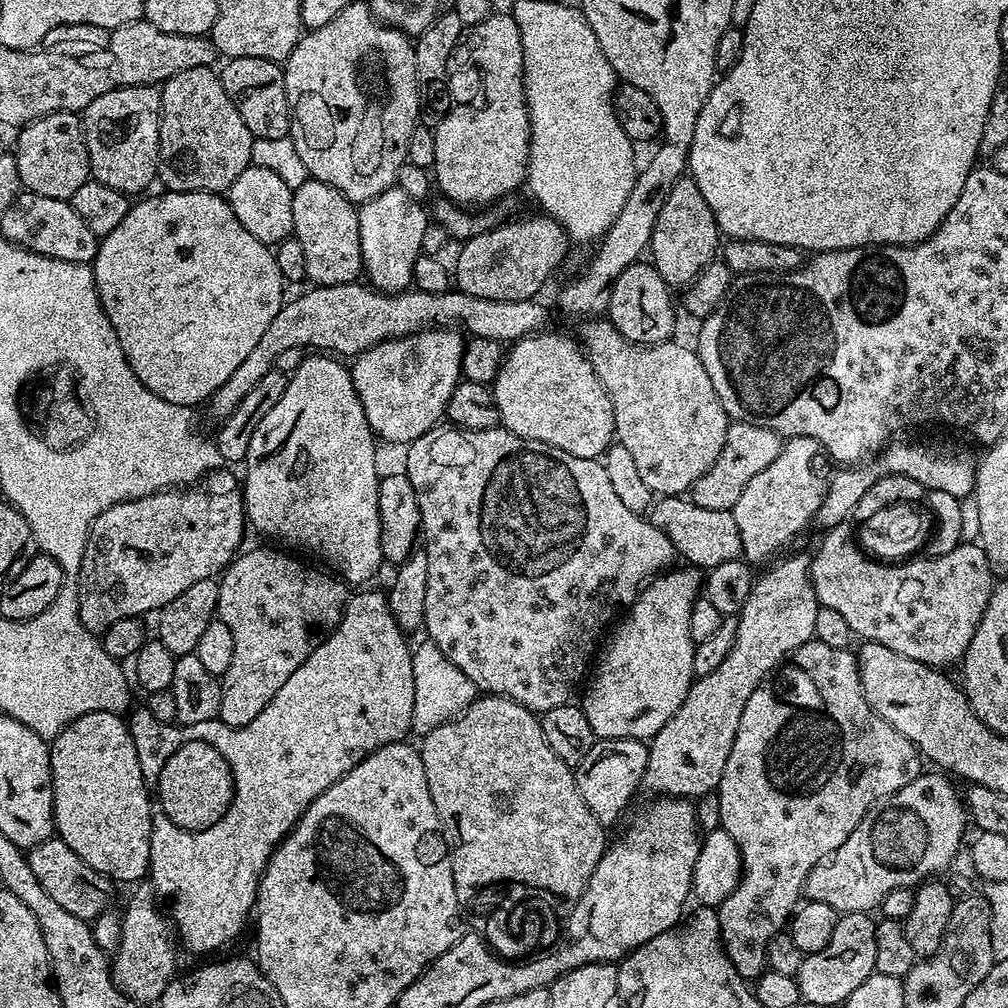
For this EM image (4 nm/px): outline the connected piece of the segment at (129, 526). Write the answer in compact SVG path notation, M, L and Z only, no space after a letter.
M209 472L191 486L169 488L155 492L146 498L127 500L110 506L92 523L88 532L86 550L82 554L78 606L82 626L93 634L103 634L118 618L143 617L144 612L155 613L165 608L182 590L194 586L194 582L219 577L236 559L244 540L246 517L244 514L244 490L241 481L232 472Z

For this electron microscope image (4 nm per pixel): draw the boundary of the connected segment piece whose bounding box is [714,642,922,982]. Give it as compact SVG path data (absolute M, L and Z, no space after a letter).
M819 642L813 643L811 648L812 653L808 656L808 672L804 668L785 667L775 679L760 684L758 690L754 690L754 694L750 694L750 702L746 702L746 710L742 710L742 722L738 722L738 734L734 738L730 758L726 758L726 770L722 770L720 787L714 796L717 806L720 807L719 827L726 834L730 834L730 838L736 843L736 849L740 851L742 869L734 894L730 894L730 898L726 898L718 905L720 940L724 944L724 949L734 970L738 970L738 974L745 982L755 981L757 976L766 971L770 942L789 927L790 917L804 896L804 883L810 870L814 870L814 866L818 866L818 862L822 862L822 858L826 858L834 850L838 850L838 846L842 846L842 842L846 842L846 838L850 838L850 834L854 834L854 826L858 826L858 822L862 822L862 818L870 809L875 808L890 794L902 790L902 786L914 782L914 778L921 775L922 772L922 767L920 768L922 757L910 742L910 738L898 734L898 730L894 730L894 726L890 726L890 722L886 722L878 714L874 714L874 710L866 702L860 685L857 657L853 653L851 656L848 648L834 649Z

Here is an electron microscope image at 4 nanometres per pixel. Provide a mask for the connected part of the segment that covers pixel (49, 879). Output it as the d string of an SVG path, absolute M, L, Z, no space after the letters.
M53 838L27 849L26 855L30 870L34 870L42 890L46 890L46 894L50 894L50 898L54 898L58 906L63 906L67 912L74 914L74 918L95 922L102 913L113 907L113 881L94 870L94 866L86 866L86 862L82 862L82 858L78 858L78 854L74 854L74 850L66 846L66 842Z

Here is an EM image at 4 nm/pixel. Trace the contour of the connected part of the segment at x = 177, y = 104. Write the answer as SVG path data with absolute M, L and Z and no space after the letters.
M194 66L194 70L182 70L178 74L174 74L169 80L164 81L159 89L160 93L160 167L158 169L159 183L164 183L163 187L169 192L214 192L217 194L227 193L228 187L234 182L234 178L238 178L238 174L242 174L242 170L246 170L252 164L252 142L253 134L246 126L246 122L242 122L242 114L238 114L238 106L234 106L234 102L230 102L230 94L226 94L226 90L222 90L222 82L220 81L219 71L215 67L203 68L202 66Z

